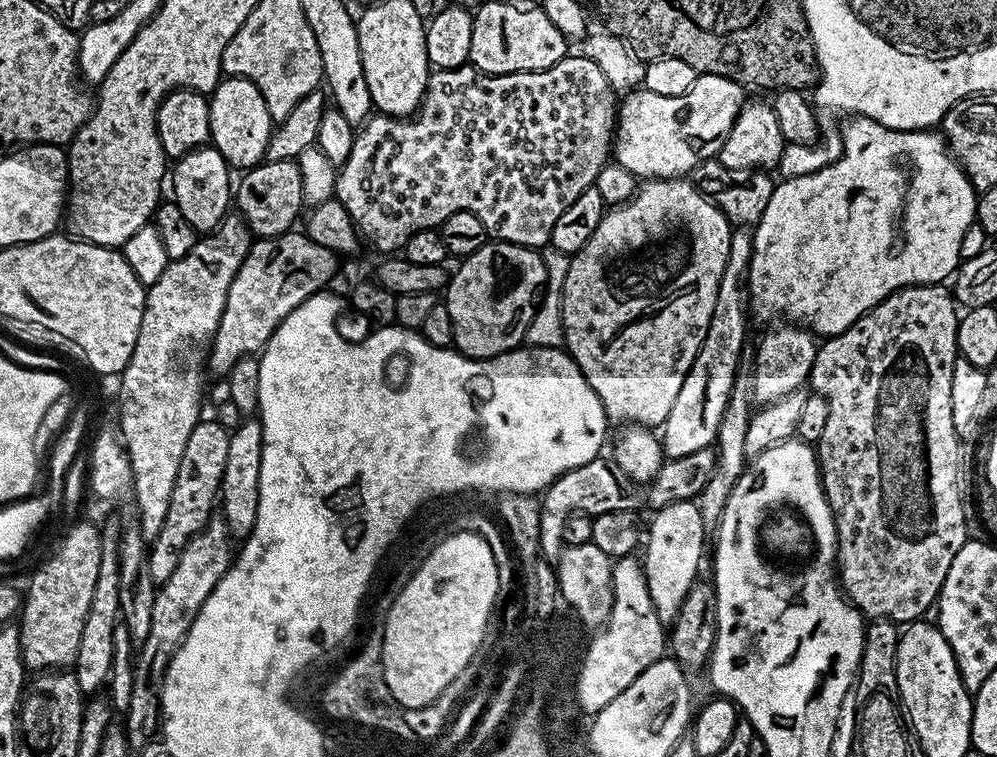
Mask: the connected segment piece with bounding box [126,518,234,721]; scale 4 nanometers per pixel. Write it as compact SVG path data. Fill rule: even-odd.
M212 518L201 532L193 536L186 550L182 550L182 558L178 558L174 574L170 574L170 578L166 578L166 582L157 587L154 606L150 610L150 634L146 634L146 642L139 645L137 651L140 653L136 656L136 693L130 696L127 718L154 719L153 721L157 719L160 684L164 681L170 658L186 638L206 598L210 598L220 579L232 567L233 559L234 544L228 535L228 527L223 519Z

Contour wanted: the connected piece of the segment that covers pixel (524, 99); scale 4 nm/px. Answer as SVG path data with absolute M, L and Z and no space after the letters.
M583 54L565 55L564 59L558 61L555 66L548 68L545 72L515 72L514 74L506 74L505 76L490 76L486 72L479 72L474 67L465 66L463 68L445 68L443 70L433 71L428 77L428 85L424 91L423 101L420 104L413 118L399 118L393 116L385 116L383 114L374 114L362 124L356 132L354 146L351 147L350 157L339 167L336 175L335 199L342 202L342 206L350 214L350 218L356 224L356 231L360 233L365 241L368 240L377 248L378 251L384 252L380 254L392 254L395 250L403 249L404 244L414 233L421 232L427 228L439 229L446 218L450 218L450 214L460 212L470 212L474 214L482 222L482 226L486 226L489 237L493 241L504 240L507 244L521 244L524 248L543 249L545 245L551 241L552 231L554 230L554 222L558 222L558 218L562 218L566 206L570 206L570 202L574 202L574 198L578 198L578 194L582 194L586 189L595 185L598 174L603 170L604 165L609 163L610 149L614 144L614 129L616 127L616 117L618 115L618 96L613 92L610 82L606 82L606 77L602 74L602 70L598 70L598 66L594 66L594 62L590 62L590 58L586 58Z

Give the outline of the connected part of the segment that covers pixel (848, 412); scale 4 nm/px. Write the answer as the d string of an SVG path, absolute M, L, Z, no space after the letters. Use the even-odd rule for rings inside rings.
M943 283L914 284L910 288L897 288L881 304L875 304L864 316L859 316L842 334L827 337L817 347L810 377L810 388L815 395L828 400L830 415L826 418L826 430L818 445L820 481L828 499L828 505L836 517L836 566L838 583L848 601L869 621L891 620L904 626L921 619L924 611L935 605L942 582L946 582L946 570L954 562L954 554L962 550L969 540L968 524L964 521L964 500L960 497L960 444L961 436L954 430L954 410L950 410L950 386L952 368L958 359L956 326L958 305L953 293L944 289Z

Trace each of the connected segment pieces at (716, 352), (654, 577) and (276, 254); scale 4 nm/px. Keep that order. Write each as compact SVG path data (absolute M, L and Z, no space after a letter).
M740 226L732 234L730 254L726 258L726 270L718 286L718 298L714 314L710 314L706 338L694 358L694 366L690 366L686 374L686 382L682 382L682 390L678 390L678 398L674 398L674 407L662 425L662 443L668 460L680 459L715 445L722 414L726 414L726 402L730 402L736 374L742 368L740 355L744 352L744 335L748 332L750 321L750 305L746 299L746 277L750 261L752 232Z
M691 500L674 501L652 517L652 525L649 528L647 525L646 543L642 548L642 567L646 586L650 590L650 602L654 602L654 610L660 621L668 626L678 610L682 610L682 598L690 594L690 586L701 575L700 559L704 556L706 533L698 506Z
M289 230L281 236L265 236L253 239L248 248L246 258L242 266L234 274L234 282L230 282L230 290L226 294L226 306L222 310L222 318L218 322L216 337L212 339L207 363L216 374L226 374L238 362L238 358L259 353L269 338L274 334L276 327L306 298L310 298L316 292L326 289L331 276L338 271L337 253L331 252L325 244L314 242L308 235L299 231Z

